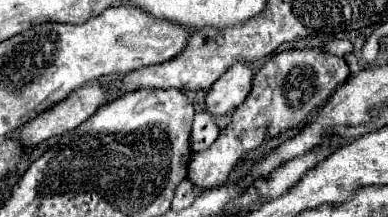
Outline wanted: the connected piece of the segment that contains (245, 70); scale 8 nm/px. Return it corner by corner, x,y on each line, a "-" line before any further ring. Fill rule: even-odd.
244,63
232,65
208,91
206,111
210,115
224,115
240,107
252,91
252,69

